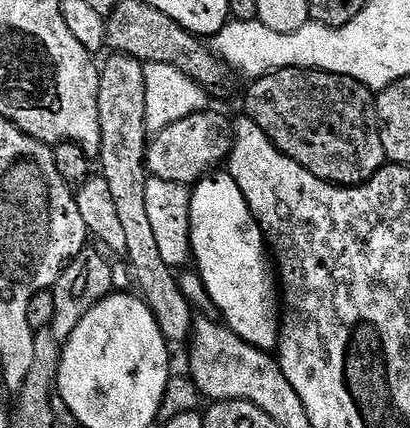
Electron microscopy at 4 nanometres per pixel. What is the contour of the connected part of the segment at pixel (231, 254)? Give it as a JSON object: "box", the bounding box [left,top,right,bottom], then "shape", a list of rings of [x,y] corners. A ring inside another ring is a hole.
{"box":[189,170,281,352],"shape":[[[228,170],[210,173],[198,179],[192,188],[189,250],[192,262],[197,262],[201,283],[210,301],[217,306],[216,314],[225,326],[230,327],[244,343],[255,345],[260,351],[276,352],[281,320],[265,235]]]}

